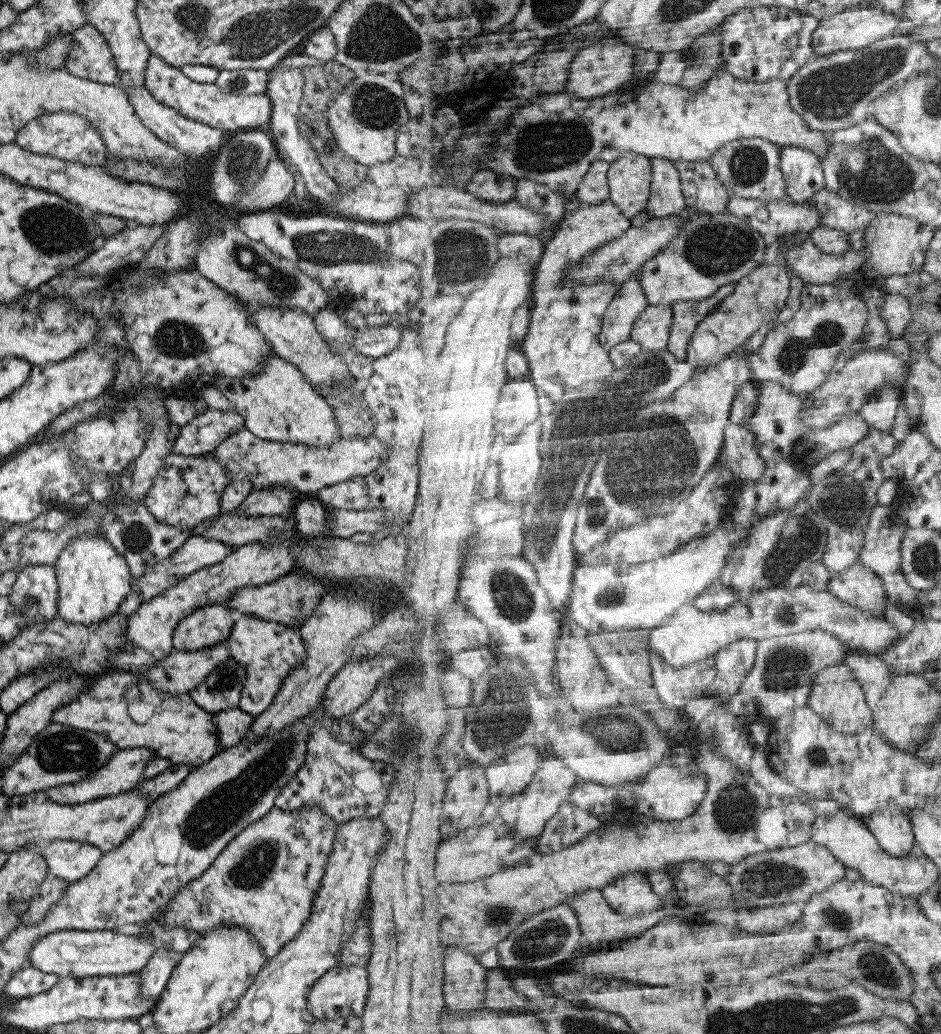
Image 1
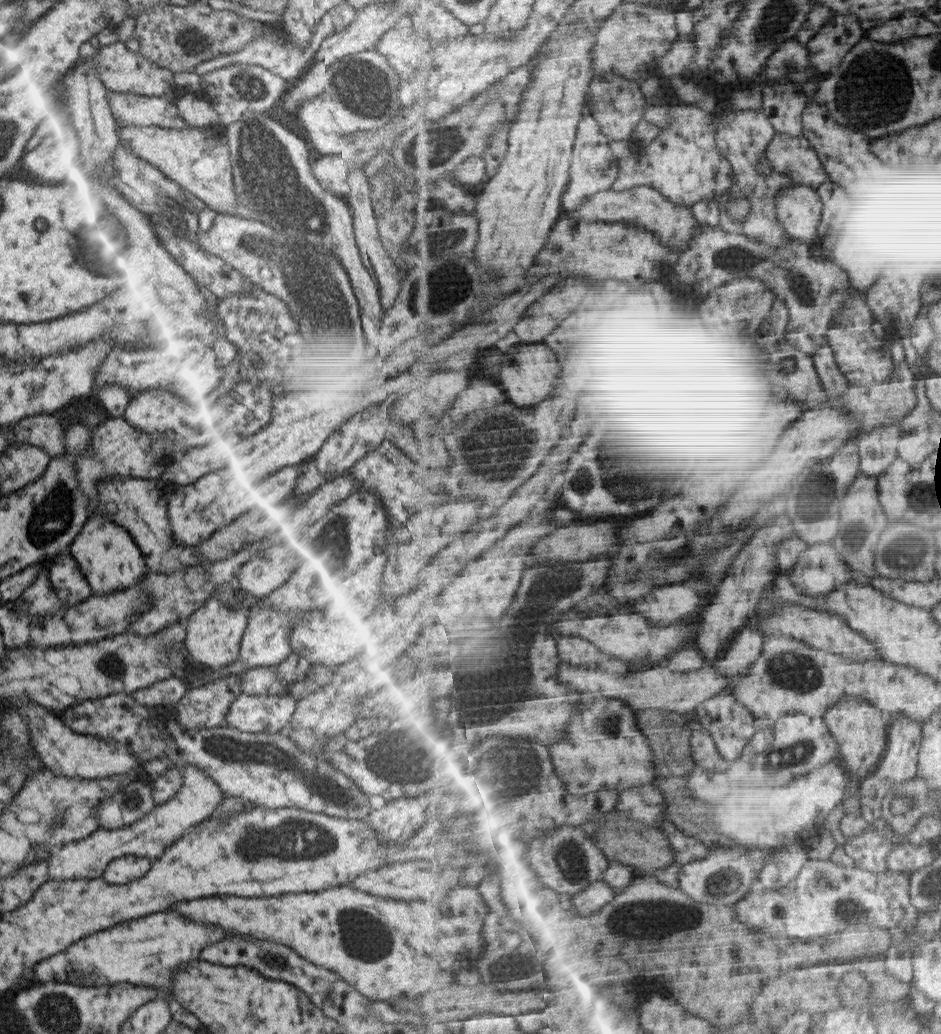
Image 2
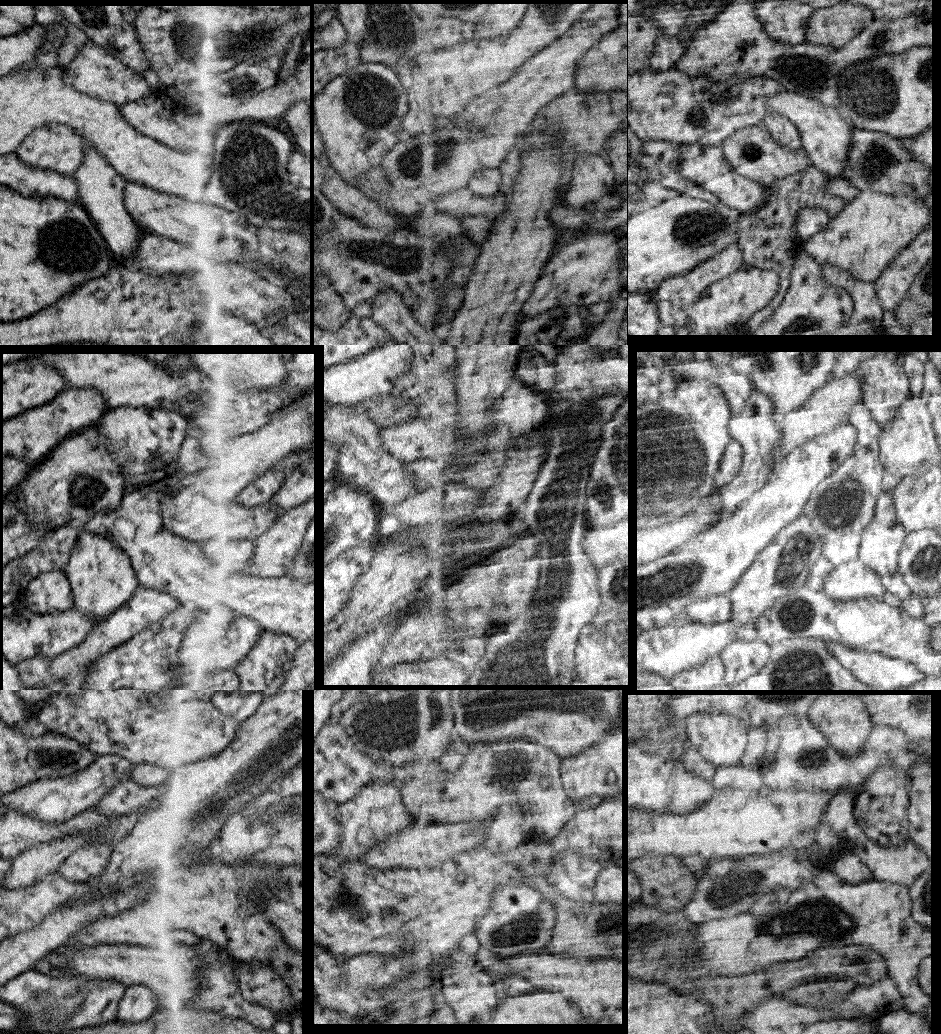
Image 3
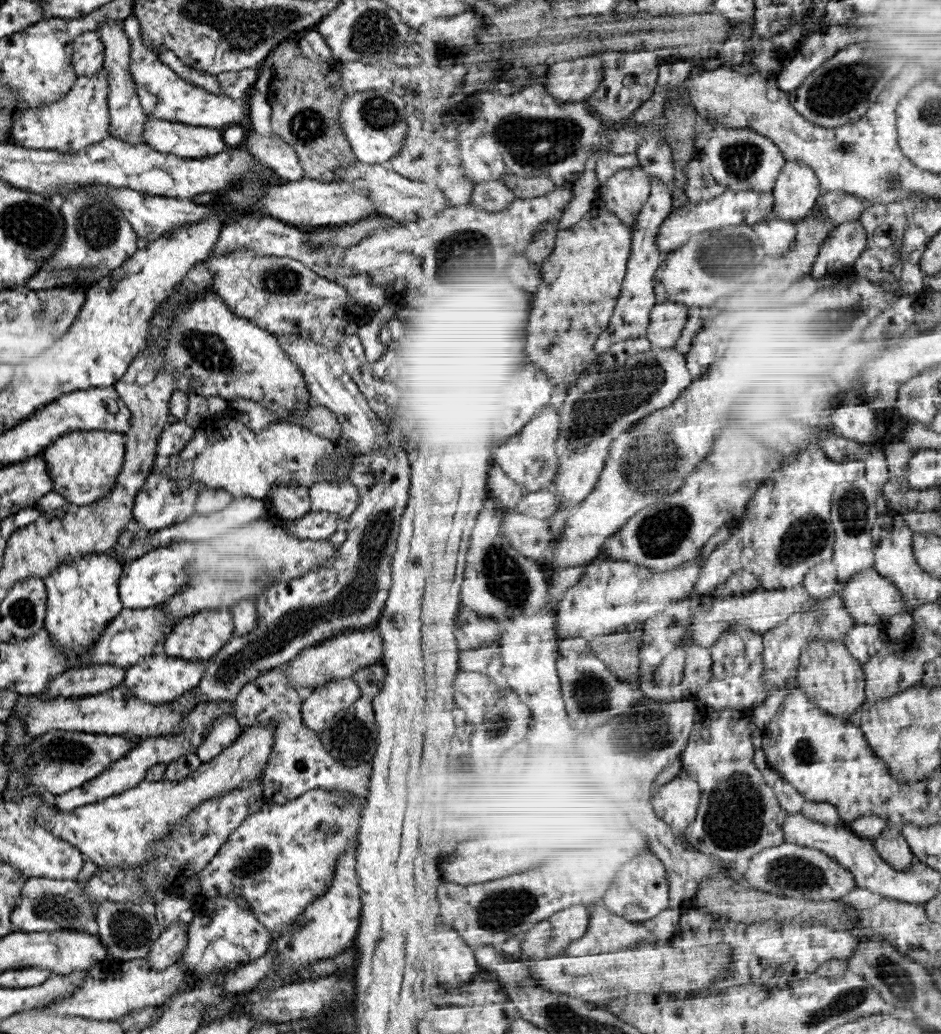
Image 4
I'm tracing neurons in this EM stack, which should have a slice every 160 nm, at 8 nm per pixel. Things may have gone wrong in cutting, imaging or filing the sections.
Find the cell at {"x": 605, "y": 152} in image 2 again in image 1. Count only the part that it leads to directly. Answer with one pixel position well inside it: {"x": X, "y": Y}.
{"x": 595, "y": 188}

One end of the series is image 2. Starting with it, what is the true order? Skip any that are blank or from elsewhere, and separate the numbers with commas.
2, 3, 1, 4

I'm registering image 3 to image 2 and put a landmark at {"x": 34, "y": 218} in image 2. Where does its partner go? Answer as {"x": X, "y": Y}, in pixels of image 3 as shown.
{"x": 24, "y": 216}

